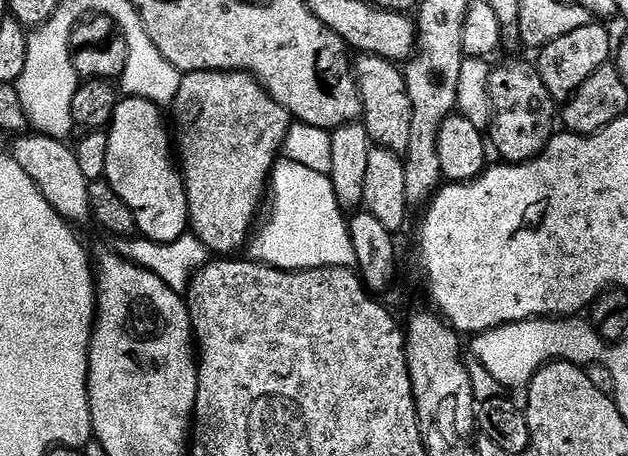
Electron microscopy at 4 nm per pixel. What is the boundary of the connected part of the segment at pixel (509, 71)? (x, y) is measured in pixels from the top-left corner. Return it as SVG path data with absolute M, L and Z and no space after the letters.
M532 60L509 61L498 69L496 66L489 75L489 99L491 116L487 137L492 152L494 149L502 162L521 165L548 147L559 125L559 105L551 91L547 91L547 83L543 83Z

